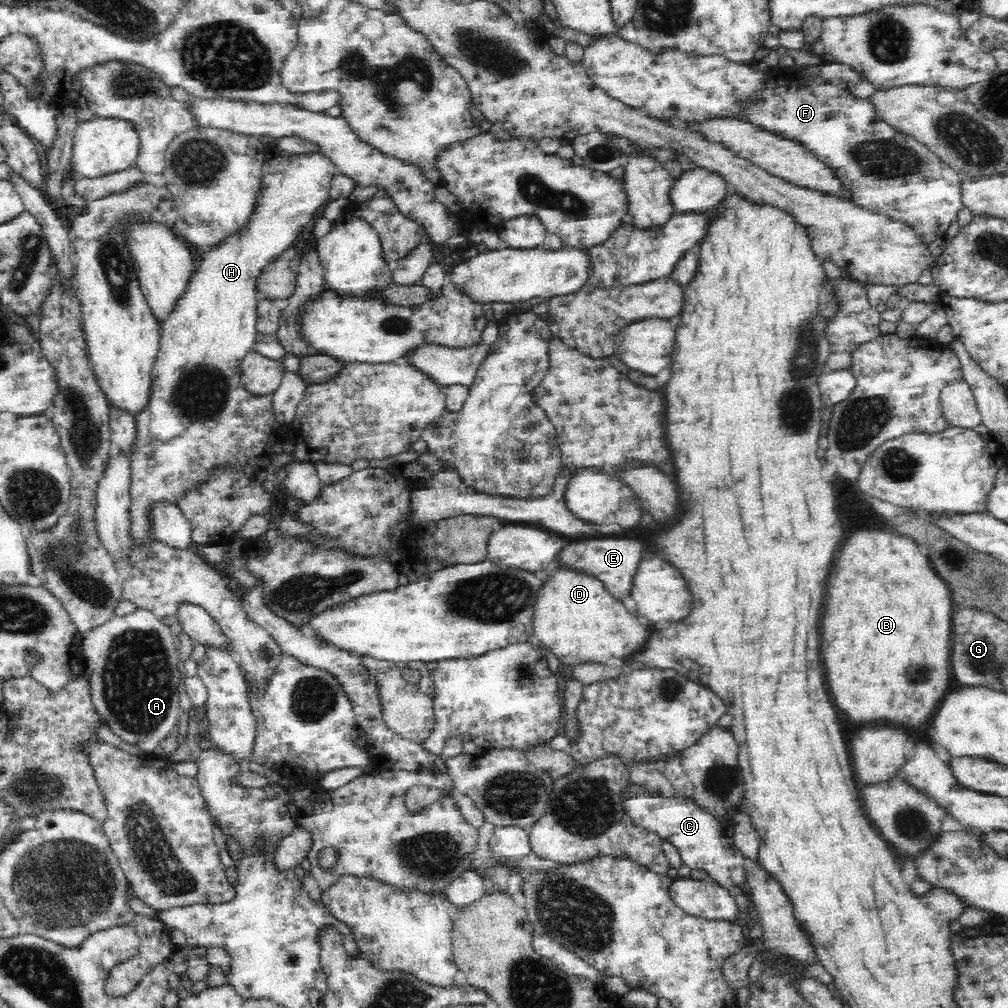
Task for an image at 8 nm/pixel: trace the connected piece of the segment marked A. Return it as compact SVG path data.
M136 608L130 614L114 615L110 620L86 628L83 632L83 653L92 679L92 701L107 726L127 743L138 745L146 752L155 752L156 746L177 730L183 677L176 664L179 661L177 638L151 610Z

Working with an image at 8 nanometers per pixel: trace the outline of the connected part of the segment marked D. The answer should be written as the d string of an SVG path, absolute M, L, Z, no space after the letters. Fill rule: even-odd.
M559 564L552 569L547 580L540 582L536 600L534 600L532 637L535 642L551 651L566 665L595 661L611 657L626 660L646 642L648 628L640 624L640 618L626 609L621 600L614 598L597 576L585 570L578 570L565 564Z

